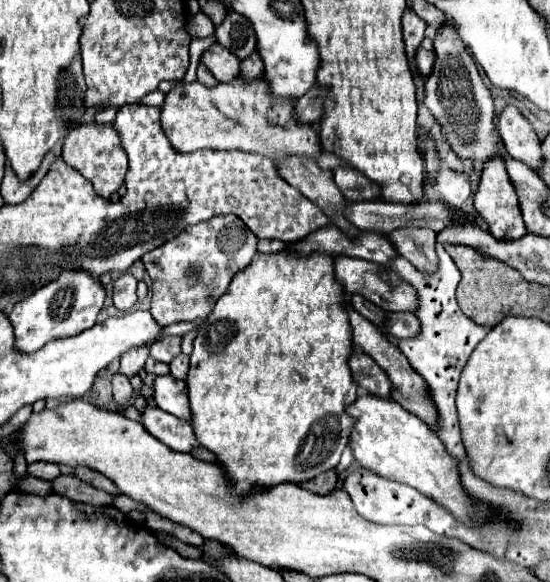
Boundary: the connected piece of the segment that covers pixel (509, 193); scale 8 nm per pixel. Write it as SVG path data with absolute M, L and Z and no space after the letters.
M489 159L489 163L483 167L481 183L479 183L479 189L477 189L473 201L475 201L477 213L489 223L489 231L497 239L511 241L511 239L519 239L527 233L525 223L523 223L523 215L519 209L517 191L513 191L513 183L509 183L509 175L507 175L505 163L501 163L501 159Z

